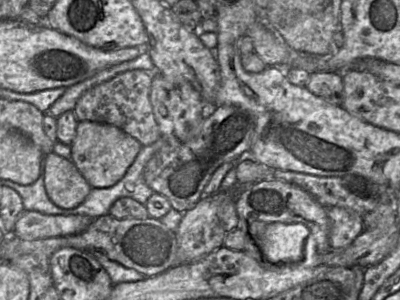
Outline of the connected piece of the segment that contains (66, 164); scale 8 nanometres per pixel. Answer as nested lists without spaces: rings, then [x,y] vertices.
[[[51,152],[44,157],[44,163],[45,187],[51,201],[63,209],[81,205],[92,187],[72,160]]]

